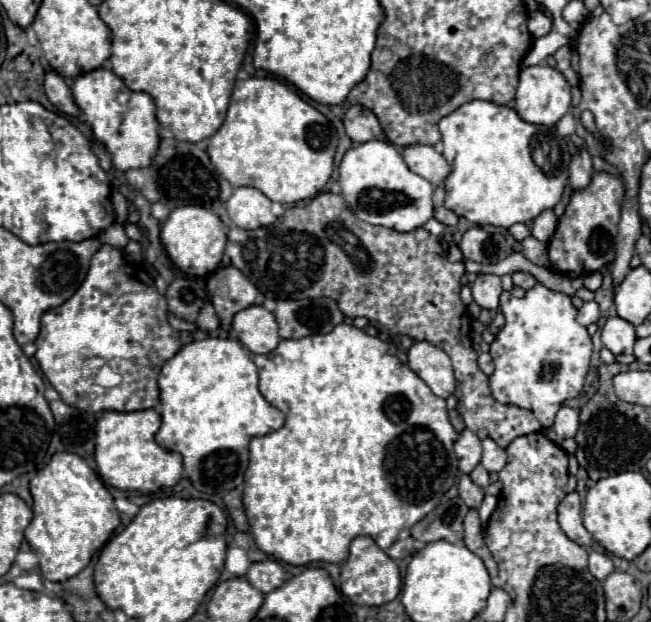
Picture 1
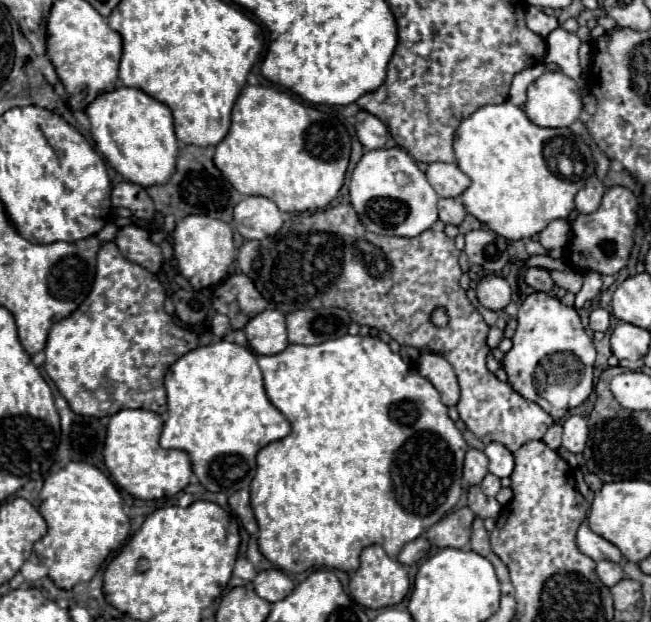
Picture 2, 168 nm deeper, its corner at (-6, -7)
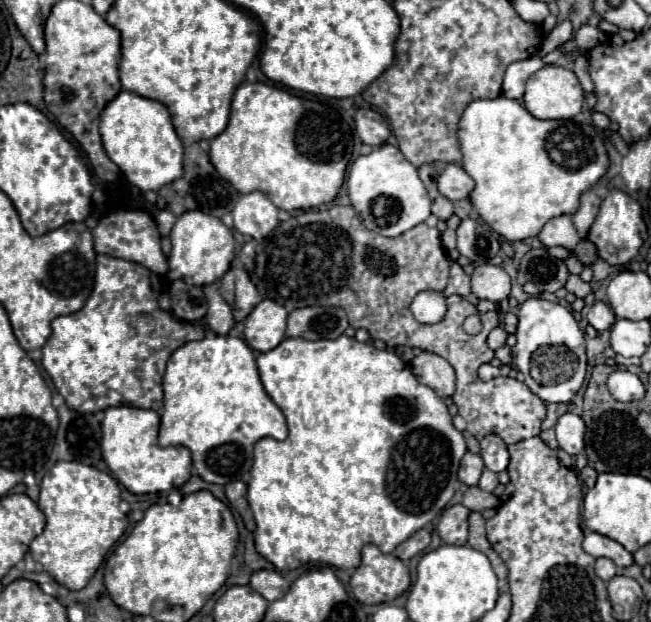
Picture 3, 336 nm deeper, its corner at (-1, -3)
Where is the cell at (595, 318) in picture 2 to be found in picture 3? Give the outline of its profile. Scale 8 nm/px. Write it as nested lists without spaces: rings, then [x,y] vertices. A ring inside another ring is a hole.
[[[595,302],[593,308],[589,310],[587,314],[587,322],[597,330],[597,332],[603,332],[603,330],[609,330],[611,324],[615,322],[615,316],[611,312],[611,308],[603,302]]]

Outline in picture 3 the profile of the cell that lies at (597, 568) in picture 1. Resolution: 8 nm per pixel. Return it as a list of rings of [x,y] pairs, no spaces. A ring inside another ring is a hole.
[[[597,558],[597,564],[595,564],[595,574],[603,580],[603,582],[609,582],[613,576],[617,576],[617,566],[613,564],[613,560],[609,558]]]

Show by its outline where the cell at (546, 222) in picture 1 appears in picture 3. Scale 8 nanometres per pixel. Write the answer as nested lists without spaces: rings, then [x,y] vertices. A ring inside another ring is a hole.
[[[569,214],[551,218],[543,226],[543,230],[539,232],[537,238],[545,246],[563,246],[567,250],[575,250],[575,246],[581,242],[581,238],[579,238],[579,234],[577,234],[577,230],[575,230],[573,220],[571,220]]]

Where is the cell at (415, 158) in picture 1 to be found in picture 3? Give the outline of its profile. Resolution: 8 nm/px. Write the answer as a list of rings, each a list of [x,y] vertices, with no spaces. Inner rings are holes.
[[[447,164],[445,170],[439,174],[437,188],[443,196],[447,196],[453,202],[465,200],[465,198],[469,198],[471,190],[473,190],[473,178],[461,166]]]

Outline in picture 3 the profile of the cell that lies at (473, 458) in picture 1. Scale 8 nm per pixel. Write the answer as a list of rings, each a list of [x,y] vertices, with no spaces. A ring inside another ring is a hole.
[[[465,452],[463,460],[461,460],[461,466],[459,466],[459,480],[465,482],[467,486],[475,486],[481,478],[481,472],[483,472],[483,458],[479,454],[473,454],[473,452]]]

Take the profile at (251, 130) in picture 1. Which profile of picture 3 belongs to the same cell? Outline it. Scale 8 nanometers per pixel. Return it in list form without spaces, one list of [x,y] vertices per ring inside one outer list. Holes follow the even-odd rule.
[[[243,82],[231,102],[227,128],[211,140],[211,162],[241,194],[261,190],[281,210],[313,208],[331,202],[345,176],[353,132],[337,110],[299,98],[285,88]]]

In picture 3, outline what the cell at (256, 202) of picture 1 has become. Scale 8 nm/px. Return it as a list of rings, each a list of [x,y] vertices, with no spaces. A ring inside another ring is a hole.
[[[249,192],[237,200],[233,220],[237,232],[261,240],[279,224],[279,208],[263,192]]]

